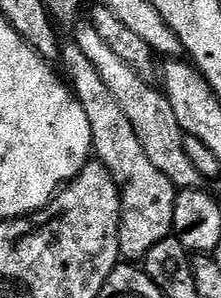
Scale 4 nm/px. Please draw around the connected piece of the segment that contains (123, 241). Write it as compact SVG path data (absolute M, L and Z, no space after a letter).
M67 42L67 46L65 43L60 50L61 73L74 97L78 99L80 108L84 108L88 124L92 124L93 153L97 161L108 168L122 191L122 227L118 229L118 253L126 260L145 259L146 253L156 248L160 240L169 238L174 233L178 190L172 180L168 180L168 176L164 176L164 172L160 172L152 160L148 160L144 148L140 148L140 140L132 124L128 124L128 116L124 116L120 104L116 104L113 99L112 92L104 88L104 80L100 80L96 64L92 64L92 60L80 52L77 42Z

